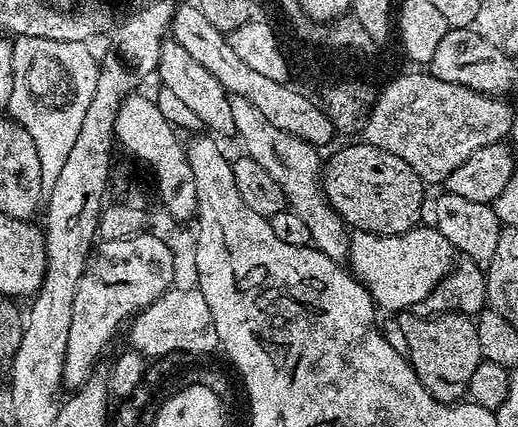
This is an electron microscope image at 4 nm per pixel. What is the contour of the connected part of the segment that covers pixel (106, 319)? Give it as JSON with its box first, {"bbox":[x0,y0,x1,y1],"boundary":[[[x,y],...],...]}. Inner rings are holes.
{"bbox":[65,233,176,386],"boundary":[[[150,233],[101,241],[91,251],[85,264],[77,295],[74,296],[73,319],[70,320],[70,330],[76,330],[76,342],[67,337],[65,356],[68,366],[72,366],[72,358],[88,358],[84,366],[76,366],[76,370],[72,370],[72,374],[76,374],[76,382],[81,386],[100,362],[100,353],[115,336],[116,329],[158,301],[173,285],[172,273],[176,270],[176,258],[158,235]]]}

